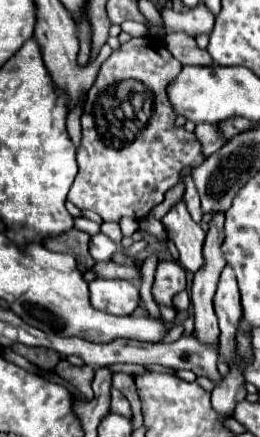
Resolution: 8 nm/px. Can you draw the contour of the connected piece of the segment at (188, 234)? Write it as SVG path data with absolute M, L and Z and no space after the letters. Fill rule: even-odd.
M180 200L176 202L170 212L162 218L164 230L168 234L168 238L176 244L178 248L178 262L190 270L196 272L202 268L202 244L204 244L204 236L206 232L190 218L186 204Z

